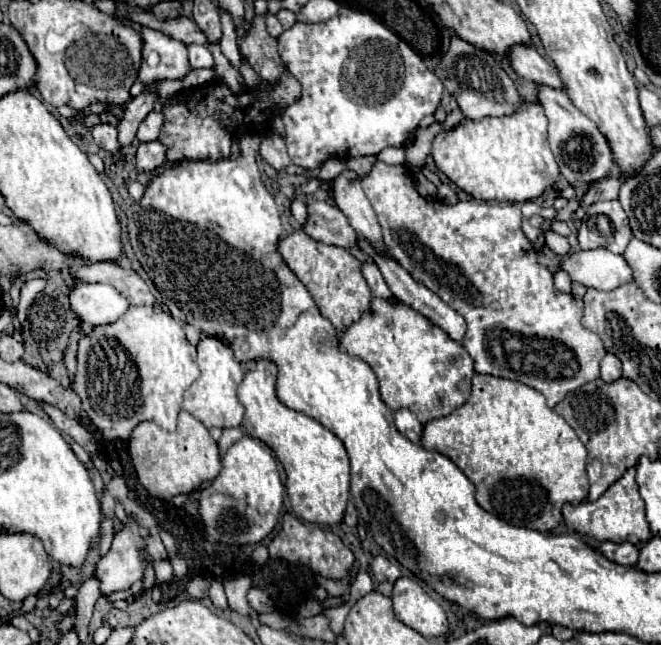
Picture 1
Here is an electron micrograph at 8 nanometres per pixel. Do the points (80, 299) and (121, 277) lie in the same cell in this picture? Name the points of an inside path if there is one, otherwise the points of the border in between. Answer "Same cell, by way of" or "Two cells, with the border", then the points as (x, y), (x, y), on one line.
Two cells, with the border (70, 277), (75, 277), (76, 279), (85, 282), (98, 282), (103, 284), (110, 284), (111, 286), (114, 286), (123, 296), (125, 296), (130, 305)

